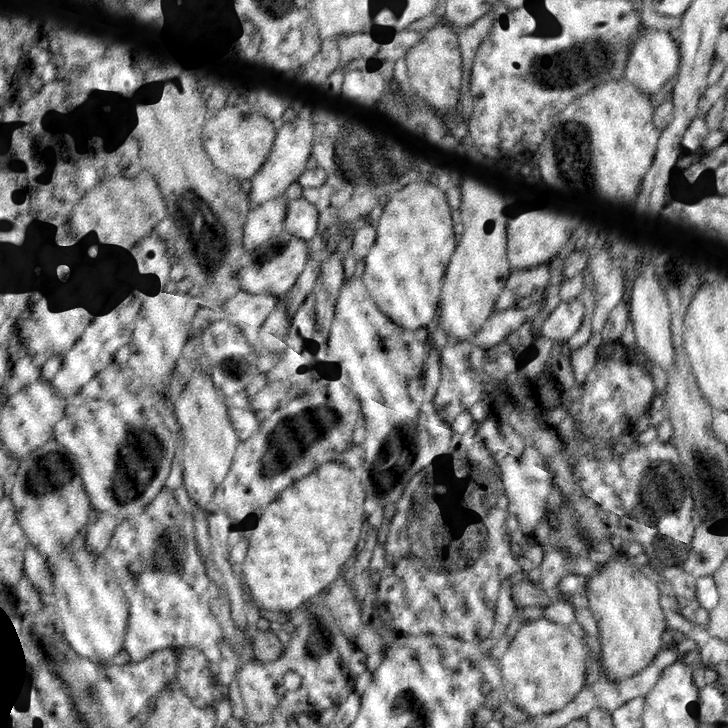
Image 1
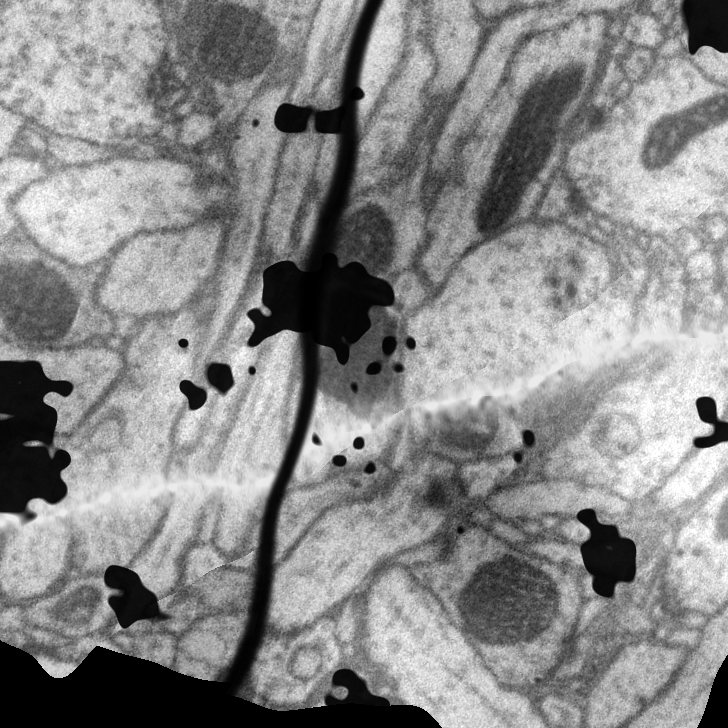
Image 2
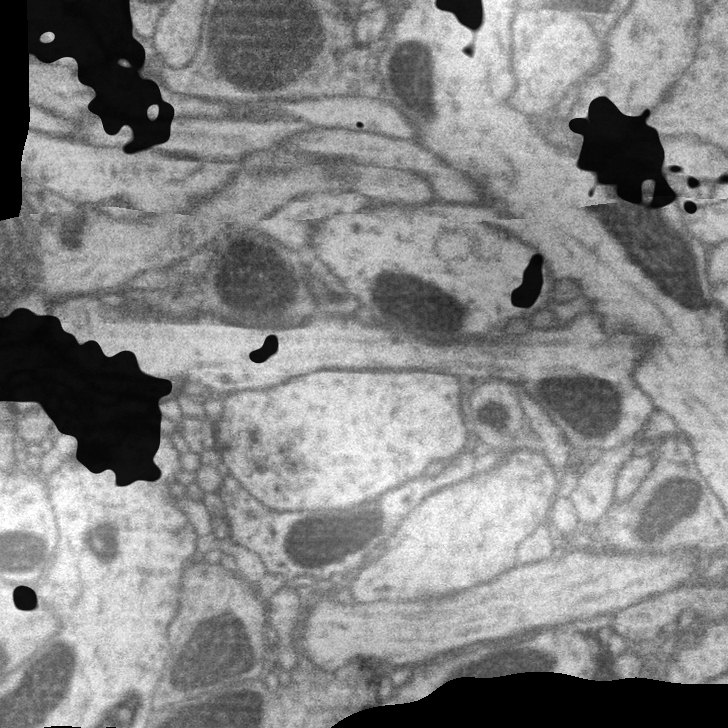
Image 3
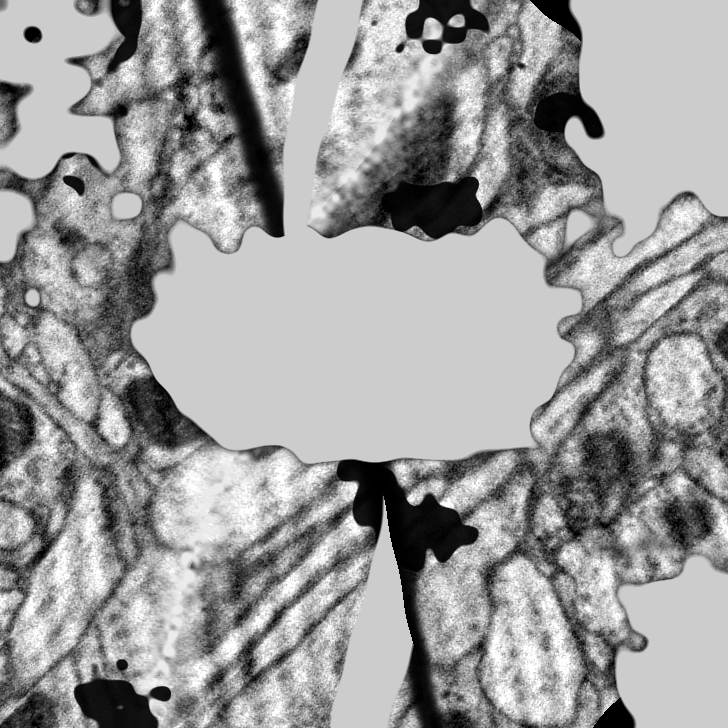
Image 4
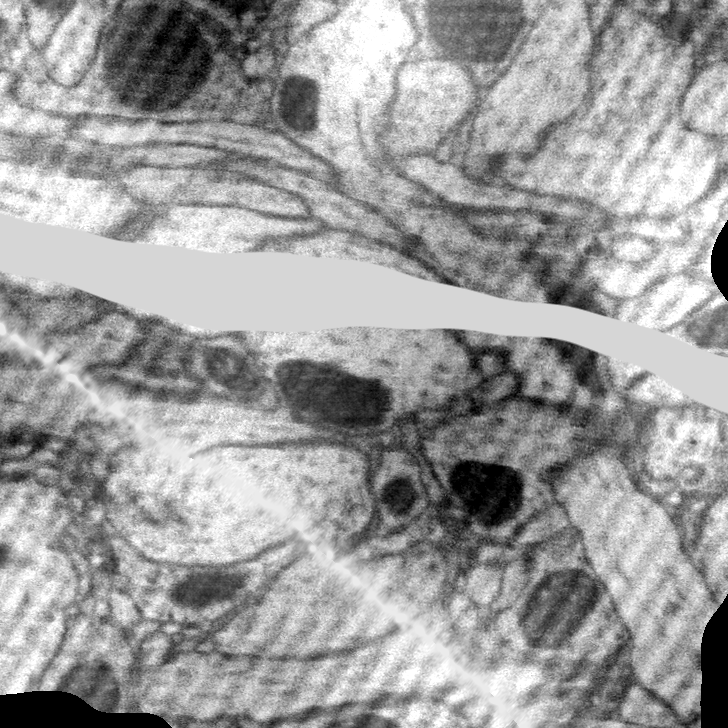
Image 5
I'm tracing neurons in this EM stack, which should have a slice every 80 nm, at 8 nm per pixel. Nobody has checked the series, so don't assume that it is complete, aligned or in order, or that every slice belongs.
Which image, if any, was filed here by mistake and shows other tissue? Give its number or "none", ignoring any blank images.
1

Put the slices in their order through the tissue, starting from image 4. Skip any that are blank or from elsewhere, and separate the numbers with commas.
4, 2, 5, 3

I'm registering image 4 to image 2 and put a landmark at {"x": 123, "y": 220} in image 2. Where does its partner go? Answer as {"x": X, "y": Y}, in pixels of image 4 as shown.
{"x": 503, "y": 629}

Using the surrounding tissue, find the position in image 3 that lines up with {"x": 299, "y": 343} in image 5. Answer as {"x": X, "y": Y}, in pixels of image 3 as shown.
{"x": 393, "y": 255}

